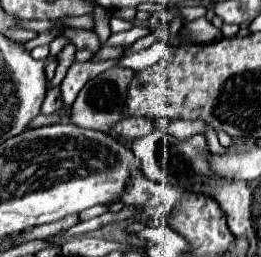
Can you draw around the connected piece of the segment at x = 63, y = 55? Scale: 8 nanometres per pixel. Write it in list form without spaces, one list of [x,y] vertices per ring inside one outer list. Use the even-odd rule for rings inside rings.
[[[68,43],[56,57],[58,57],[58,67],[56,67],[56,75],[54,75],[54,79],[48,83],[48,87],[54,87],[54,85],[58,85],[62,79],[64,79],[64,75],[66,75],[66,71],[68,71],[68,67],[72,65],[72,59],[74,59],[74,53],[76,53],[76,47],[74,47],[74,43]]]

